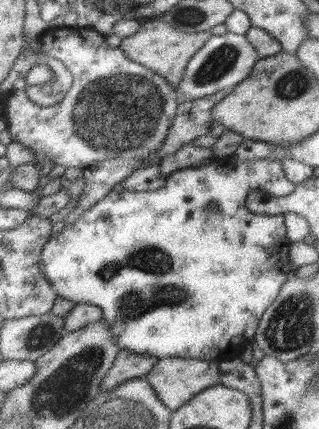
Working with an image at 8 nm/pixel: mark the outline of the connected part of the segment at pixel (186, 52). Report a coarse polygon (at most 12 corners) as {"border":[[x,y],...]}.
{"border":[[162,20],[142,23],[119,47],[177,90],[209,30],[182,33]]}

